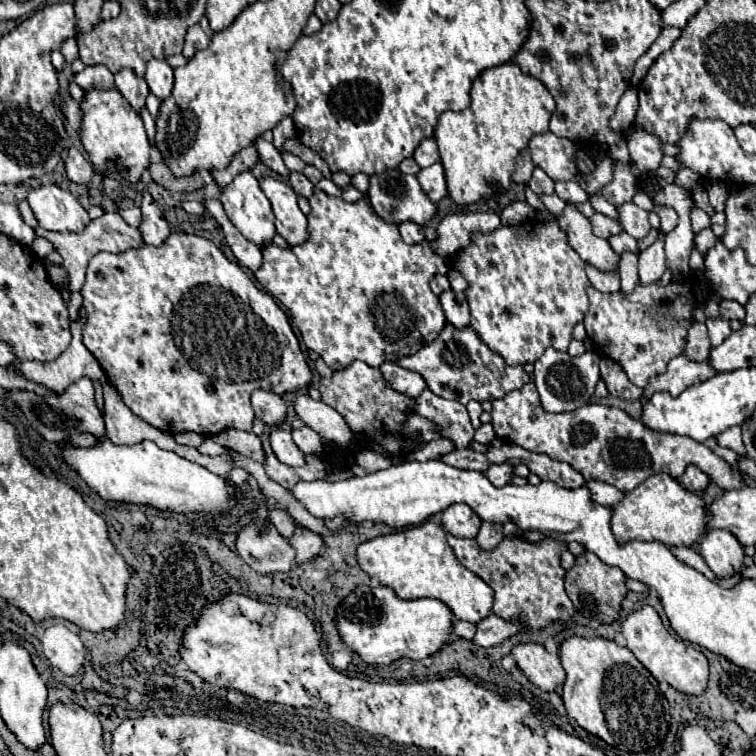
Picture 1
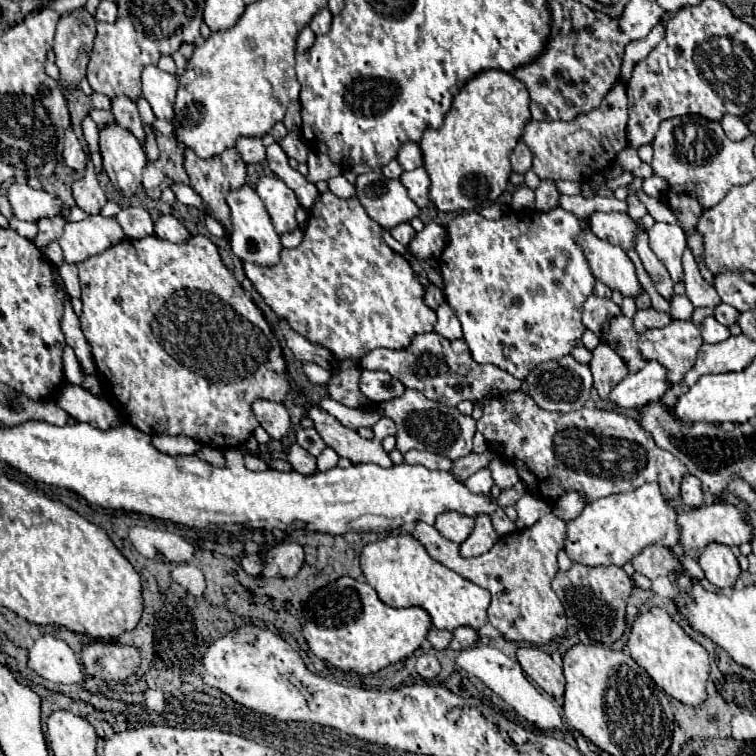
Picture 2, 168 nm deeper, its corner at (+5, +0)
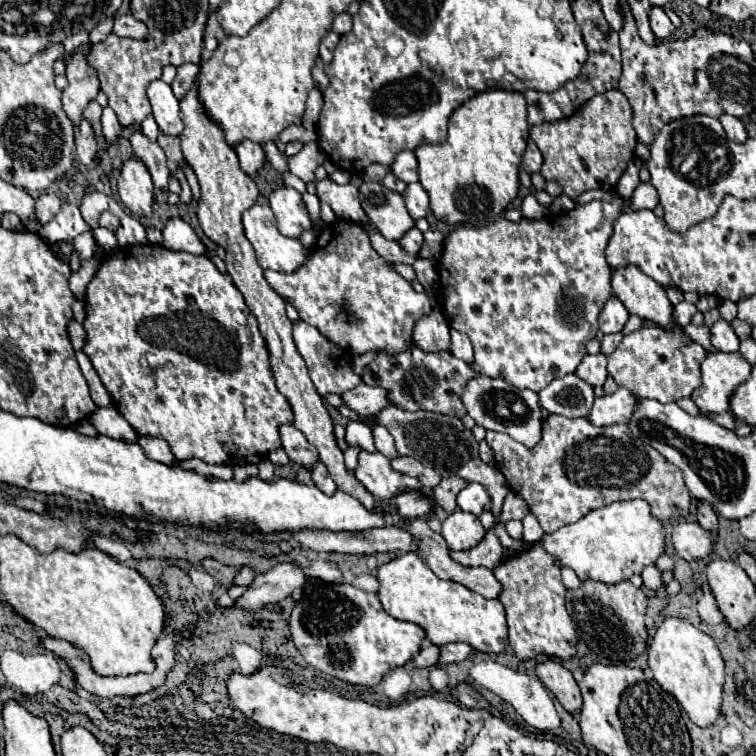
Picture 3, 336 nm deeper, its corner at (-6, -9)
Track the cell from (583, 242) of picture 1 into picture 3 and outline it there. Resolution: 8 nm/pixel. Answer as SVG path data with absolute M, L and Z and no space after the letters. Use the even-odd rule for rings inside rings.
M635 264L611 268L611 288L629 314L635 314L643 320L653 320L665 330L679 328L671 320L673 304L669 302L665 290Z

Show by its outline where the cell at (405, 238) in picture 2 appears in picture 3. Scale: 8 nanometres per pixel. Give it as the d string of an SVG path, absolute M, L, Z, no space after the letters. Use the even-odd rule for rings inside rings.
M411 228L411 230L399 240L399 244L401 244L403 250L407 250L409 254L417 254L419 248L421 248L421 244L423 244L423 234L421 234L417 228Z

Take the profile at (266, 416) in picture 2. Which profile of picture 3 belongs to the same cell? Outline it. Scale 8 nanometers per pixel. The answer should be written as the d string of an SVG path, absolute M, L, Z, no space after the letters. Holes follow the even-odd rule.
M293 424L279 426L279 434L281 434L281 444L283 444L287 456L291 458L291 462L303 464L303 466L313 466L319 460L315 446L311 446L307 442L307 438L303 436L303 432L297 430Z

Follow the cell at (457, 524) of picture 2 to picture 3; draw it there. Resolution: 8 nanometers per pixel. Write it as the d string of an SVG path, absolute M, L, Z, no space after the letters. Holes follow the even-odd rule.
M455 510L453 514L449 514L443 520L443 528L441 528L441 536L445 538L451 550L473 548L483 540L483 534L485 528L479 522L479 518L463 510Z

